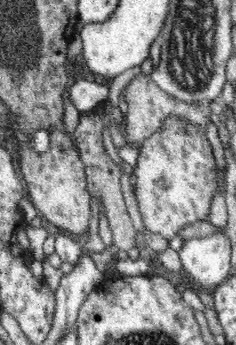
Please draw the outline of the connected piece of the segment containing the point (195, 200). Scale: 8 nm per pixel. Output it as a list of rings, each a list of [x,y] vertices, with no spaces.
[[[176,117],[162,123],[162,131],[144,141],[142,157],[136,167],[138,207],[144,227],[150,235],[160,235],[168,241],[182,237],[186,227],[210,223],[212,203],[218,195],[218,169],[210,143],[202,127],[182,123]]]

